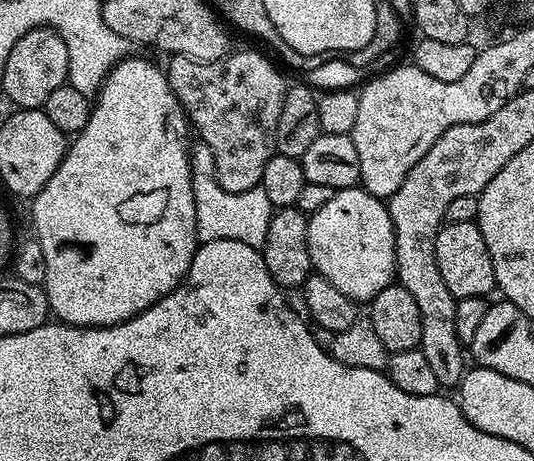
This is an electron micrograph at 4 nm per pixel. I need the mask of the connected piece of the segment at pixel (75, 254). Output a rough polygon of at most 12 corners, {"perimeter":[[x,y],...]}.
{"perimeter":[[120,59],[34,196],[50,314],[112,327],[195,256],[189,120]]}

